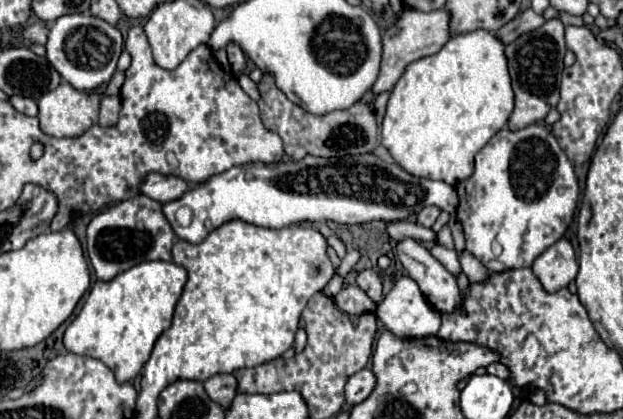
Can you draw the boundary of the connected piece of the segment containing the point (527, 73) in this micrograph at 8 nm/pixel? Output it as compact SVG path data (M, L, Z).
M549 19L539 29L523 33L513 43L505 47L505 57L509 63L509 75L515 93L515 109L509 117L509 129L517 131L531 123L543 121L549 109L553 109L559 101L559 77L563 71L563 55L565 55L565 25L561 19Z

